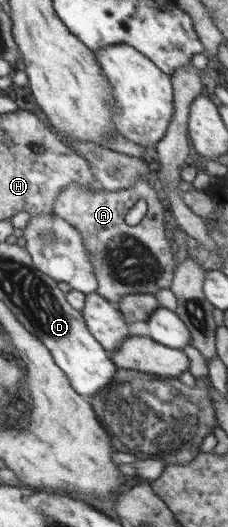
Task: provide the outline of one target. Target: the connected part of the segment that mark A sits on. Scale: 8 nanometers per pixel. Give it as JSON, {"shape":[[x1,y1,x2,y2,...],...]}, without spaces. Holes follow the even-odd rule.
{"shape":[[141,177,119,192,92,189,79,183,68,184,55,200,54,214,82,233,97,274,97,292,107,300,116,303,125,295,154,295,158,290,170,288,177,260,173,260,172,246,169,246,165,236,165,208,147,178],[139,200,145,200,148,204,147,212,141,223,129,226,125,223,125,216]]}

